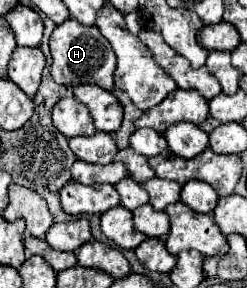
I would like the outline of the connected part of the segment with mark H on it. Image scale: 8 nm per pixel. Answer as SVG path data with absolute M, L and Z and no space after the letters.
M67 19L55 27L49 47L51 47L51 55L53 55L51 73L57 83L61 83L61 85L95 83L107 91L113 89L113 71L115 71L117 59L115 59L115 53L113 53L109 41L99 33L99 29L95 25L85 27L75 19Z

